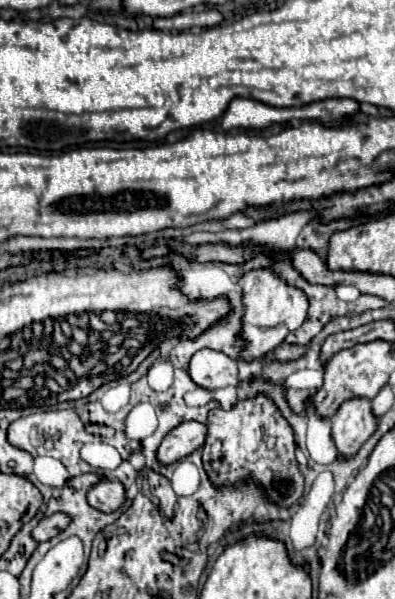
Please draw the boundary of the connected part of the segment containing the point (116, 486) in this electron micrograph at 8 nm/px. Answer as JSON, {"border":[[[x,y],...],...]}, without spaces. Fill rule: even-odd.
{"border":[[[105,478],[89,490],[87,500],[101,512],[115,512],[125,504],[125,488],[119,480]]]}

